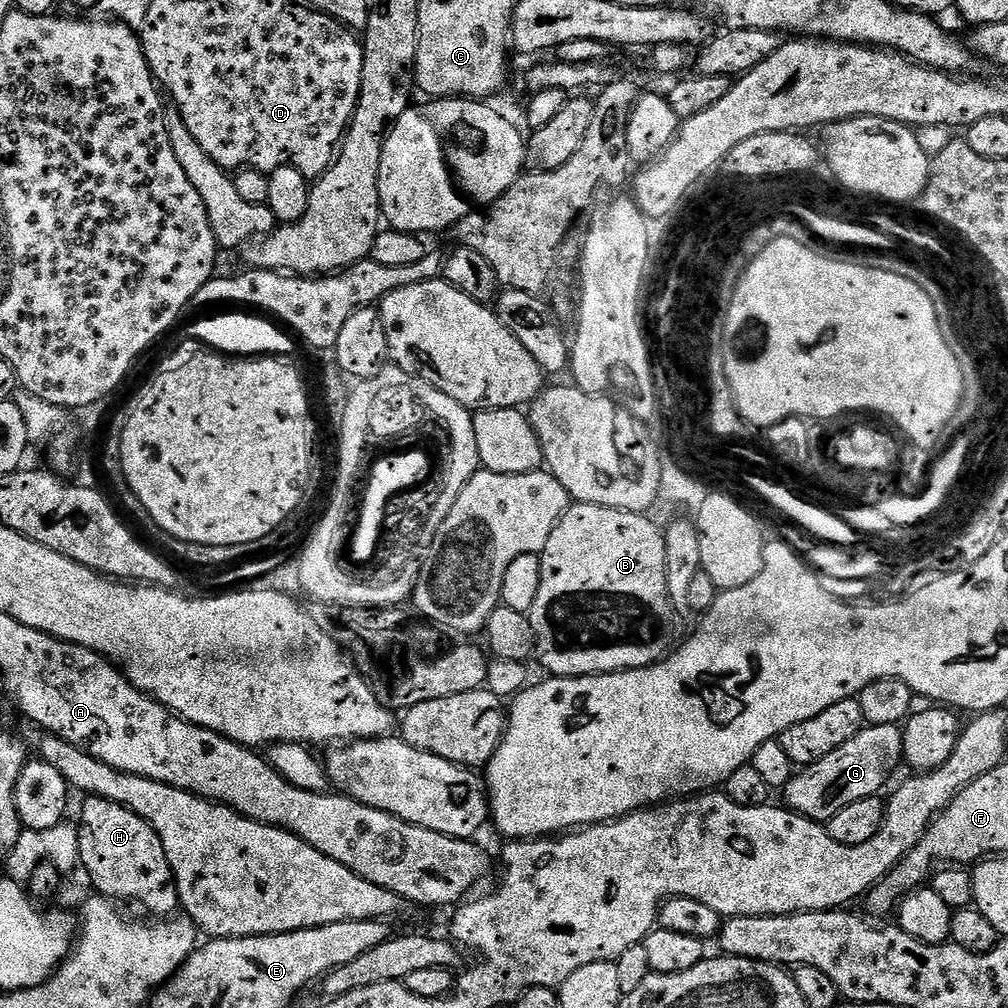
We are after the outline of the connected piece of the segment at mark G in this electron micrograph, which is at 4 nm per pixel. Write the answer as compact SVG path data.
M874 724L865 726L860 729L858 734L854 734L854 738L850 738L850 742L846 742L846 746L838 746L838 750L832 751L831 754L826 754L826 758L801 767L793 775L792 781L782 789L782 796L784 796L785 800L783 800L783 803L791 811L806 817L807 820L826 822L830 818L834 818L834 814L838 814L838 810L843 810L845 806L850 806L850 802L858 802L858 798L870 798L883 793L882 790L884 783L888 780L888 775L896 767L901 767L903 755L904 734L897 725Z

